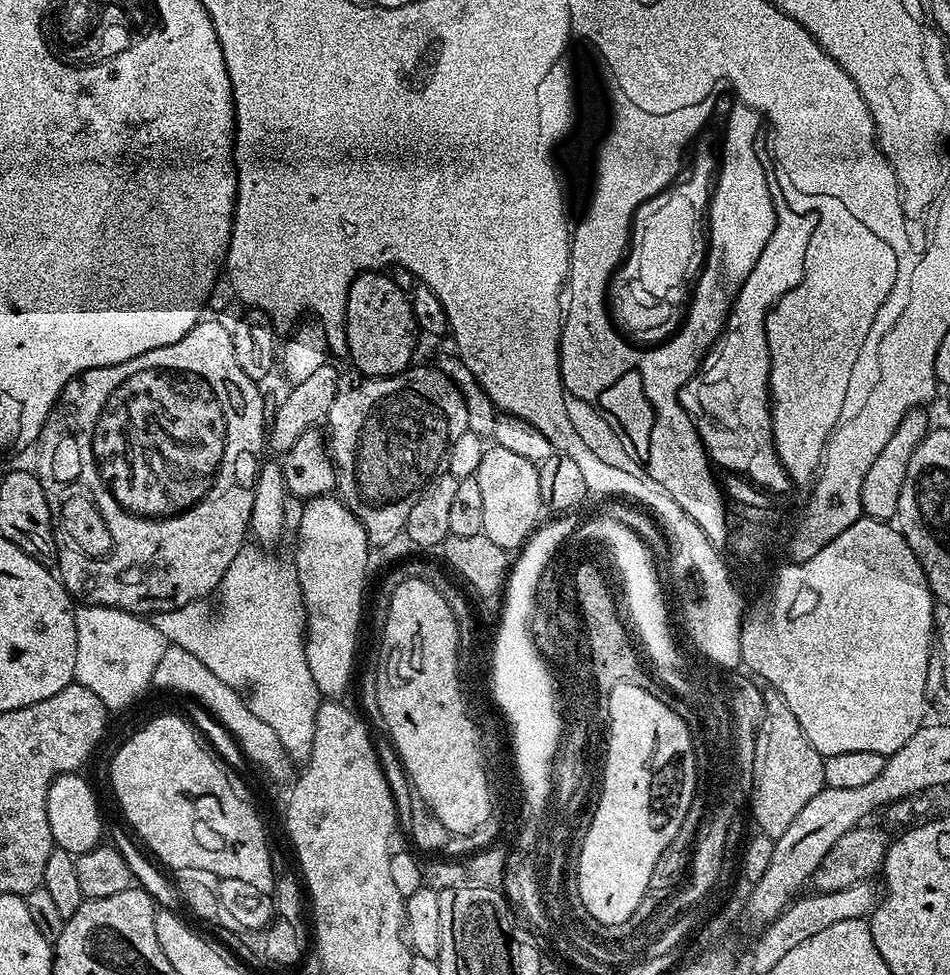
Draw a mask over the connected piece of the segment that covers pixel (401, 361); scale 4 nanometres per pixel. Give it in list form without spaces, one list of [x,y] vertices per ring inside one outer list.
[[[376,270],[361,272],[349,288],[344,340],[346,341],[346,352],[348,348],[348,356],[352,359],[351,367],[362,376],[393,376],[398,374],[413,363],[412,355],[416,352],[418,329],[412,313],[409,293],[403,292],[390,277],[384,275],[388,274],[381,274]]]

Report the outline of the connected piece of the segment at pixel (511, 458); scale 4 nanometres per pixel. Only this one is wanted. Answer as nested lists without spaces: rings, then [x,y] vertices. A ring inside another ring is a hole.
[[[495,446],[485,447],[475,478],[482,493],[482,534],[490,538],[494,546],[519,549],[537,527],[541,519],[540,512],[542,513],[538,490],[539,473],[537,465],[519,454]]]

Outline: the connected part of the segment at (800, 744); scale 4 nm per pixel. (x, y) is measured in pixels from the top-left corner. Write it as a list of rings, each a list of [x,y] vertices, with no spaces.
[[[775,690],[764,693],[768,697],[768,716],[758,726],[754,746],[753,782],[750,795],[750,816],[757,829],[773,838],[786,834],[790,822],[798,818],[802,806],[825,787],[824,757],[806,738],[794,710],[786,706],[786,698]]]

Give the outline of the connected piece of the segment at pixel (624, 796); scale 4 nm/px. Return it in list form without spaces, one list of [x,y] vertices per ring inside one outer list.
[[[618,686],[610,701],[610,755],[608,770],[602,786],[601,800],[594,811],[593,821],[581,842],[576,862],[578,893],[586,910],[606,924],[626,922],[650,886],[654,862],[670,838],[678,834],[678,826],[690,810],[696,792],[696,758],[691,742],[691,727],[671,703],[659,700],[656,692],[642,690],[642,686]]]

